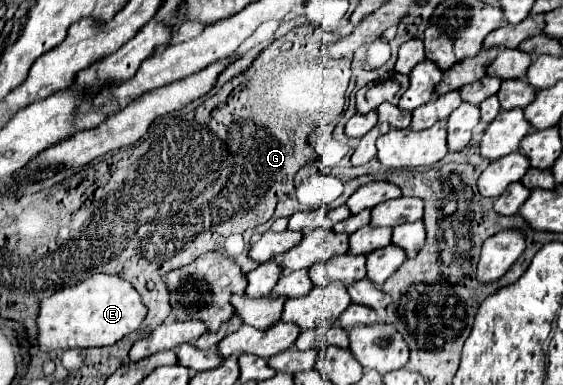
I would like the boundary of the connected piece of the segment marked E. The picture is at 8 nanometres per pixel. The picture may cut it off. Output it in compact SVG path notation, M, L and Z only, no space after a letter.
M93 274L91 278L55 292L39 302L37 314L37 346L43 352L69 348L101 348L113 346L123 336L137 332L145 320L145 306L133 286L107 274Z

